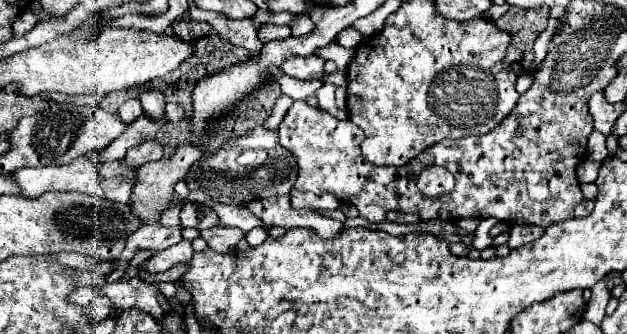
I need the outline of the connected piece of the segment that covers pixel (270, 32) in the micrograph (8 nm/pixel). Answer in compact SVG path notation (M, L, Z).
M265 24L258 31L258 37L263 42L274 39L286 39L291 36L291 29L287 25L271 25Z

